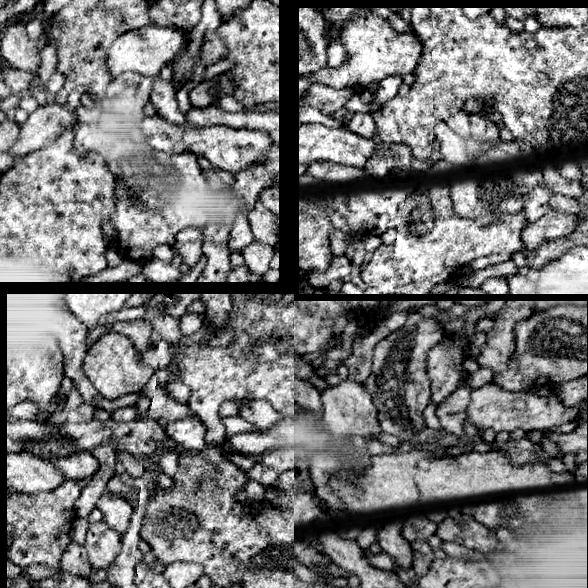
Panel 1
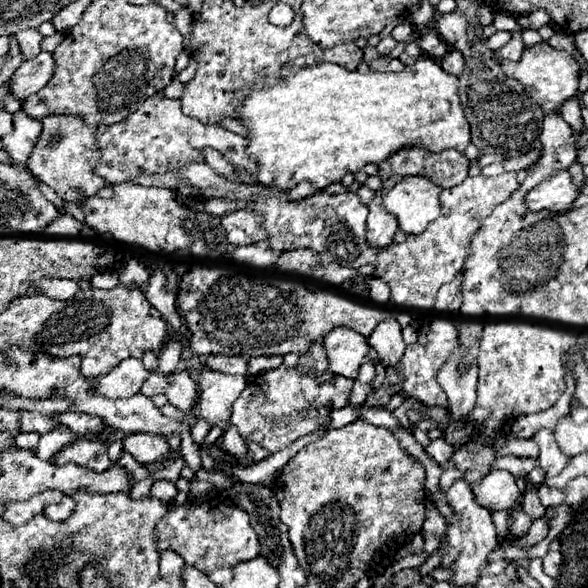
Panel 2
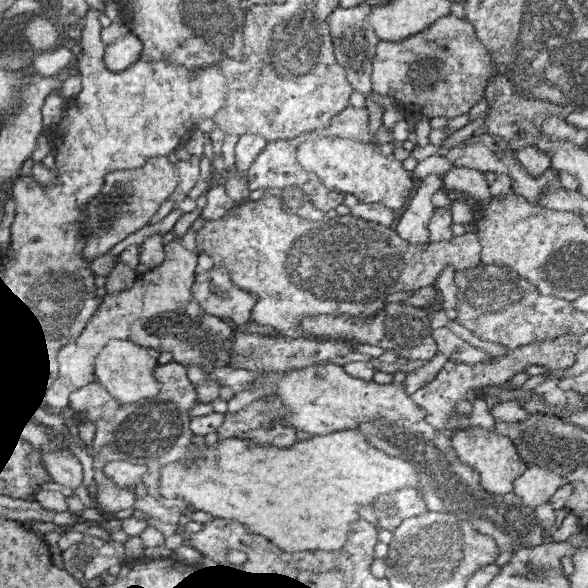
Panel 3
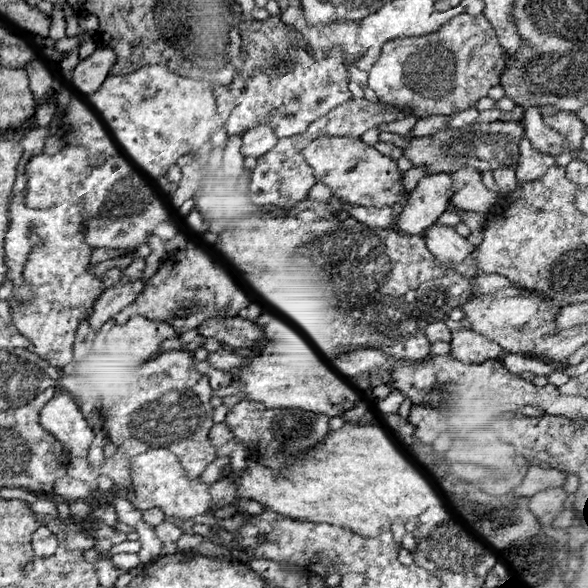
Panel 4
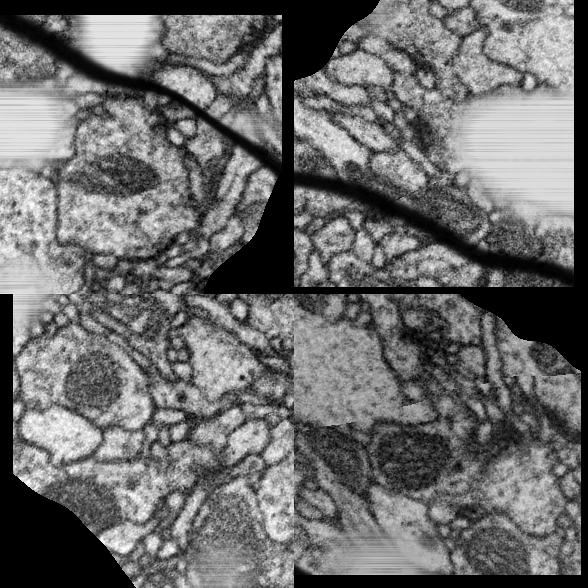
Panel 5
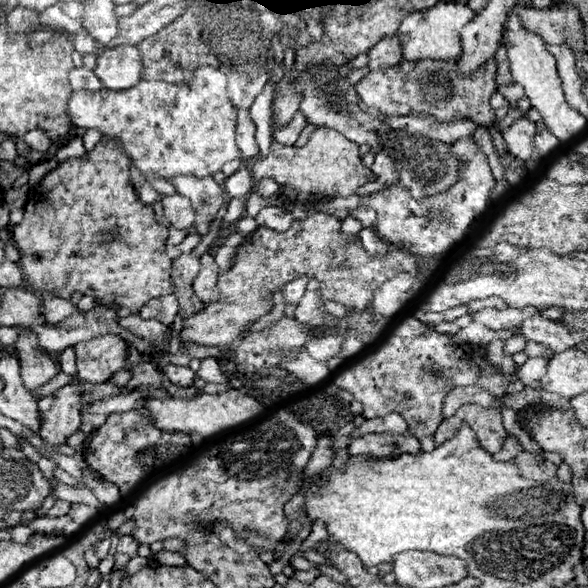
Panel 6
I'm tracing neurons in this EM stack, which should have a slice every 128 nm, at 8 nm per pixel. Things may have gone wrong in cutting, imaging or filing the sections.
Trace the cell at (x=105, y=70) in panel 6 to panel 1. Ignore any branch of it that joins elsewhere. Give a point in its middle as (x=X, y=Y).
(x=144, y=51)

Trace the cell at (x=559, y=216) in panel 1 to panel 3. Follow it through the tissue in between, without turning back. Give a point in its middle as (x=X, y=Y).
(x=484, y=575)

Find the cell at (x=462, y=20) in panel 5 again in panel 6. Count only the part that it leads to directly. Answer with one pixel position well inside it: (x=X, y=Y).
(x=511, y=448)

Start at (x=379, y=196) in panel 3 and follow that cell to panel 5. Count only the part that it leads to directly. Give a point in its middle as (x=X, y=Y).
(x=220, y=363)

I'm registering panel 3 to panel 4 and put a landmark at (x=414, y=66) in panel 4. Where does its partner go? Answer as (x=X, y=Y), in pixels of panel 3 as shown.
(x=407, y=68)

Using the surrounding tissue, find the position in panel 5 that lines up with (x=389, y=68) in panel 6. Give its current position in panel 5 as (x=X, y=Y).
(x=118, y=422)

